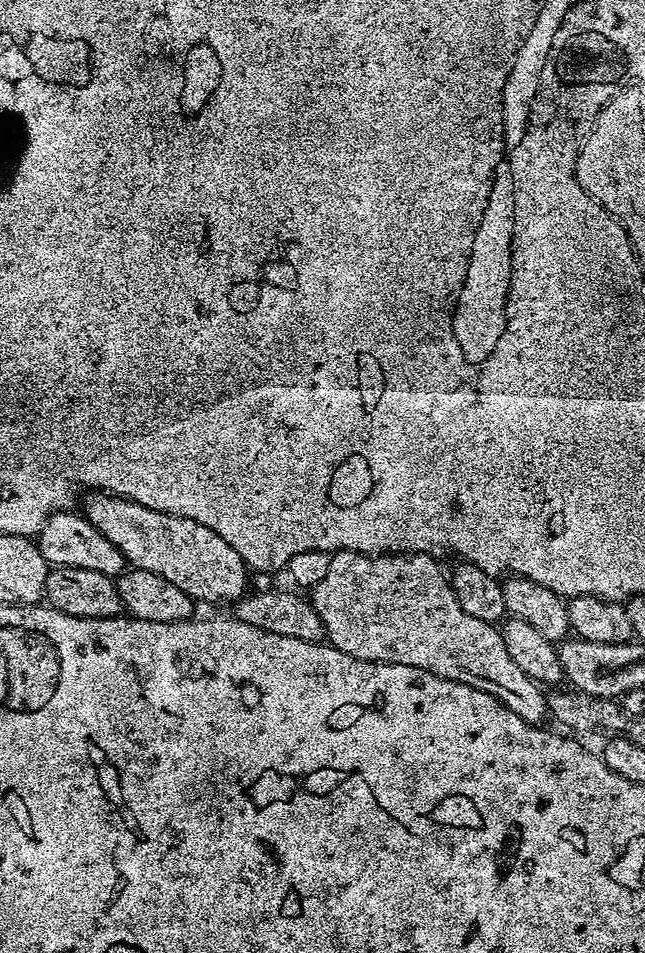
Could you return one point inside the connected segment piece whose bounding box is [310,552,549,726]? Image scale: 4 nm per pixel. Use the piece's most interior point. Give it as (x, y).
(401, 609)

